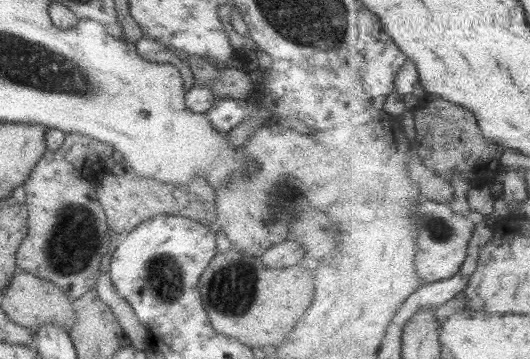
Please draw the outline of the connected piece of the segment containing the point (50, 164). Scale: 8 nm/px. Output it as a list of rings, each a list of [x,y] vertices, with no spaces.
[[[66,133],[60,148],[45,150],[22,186],[28,231],[16,252],[16,268],[53,282],[71,300],[94,286],[101,258],[110,245],[106,216],[95,199],[91,182],[82,178],[83,165],[95,157],[107,158],[111,152],[107,144],[86,135]]]

